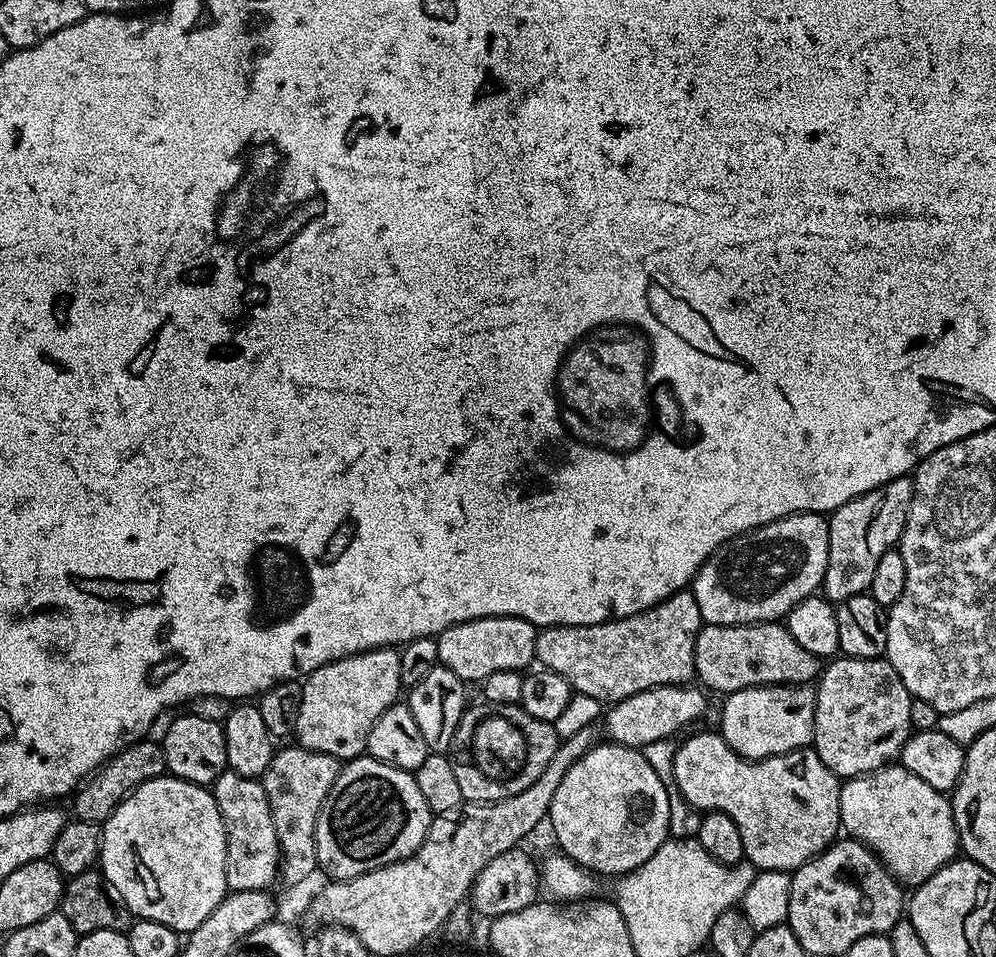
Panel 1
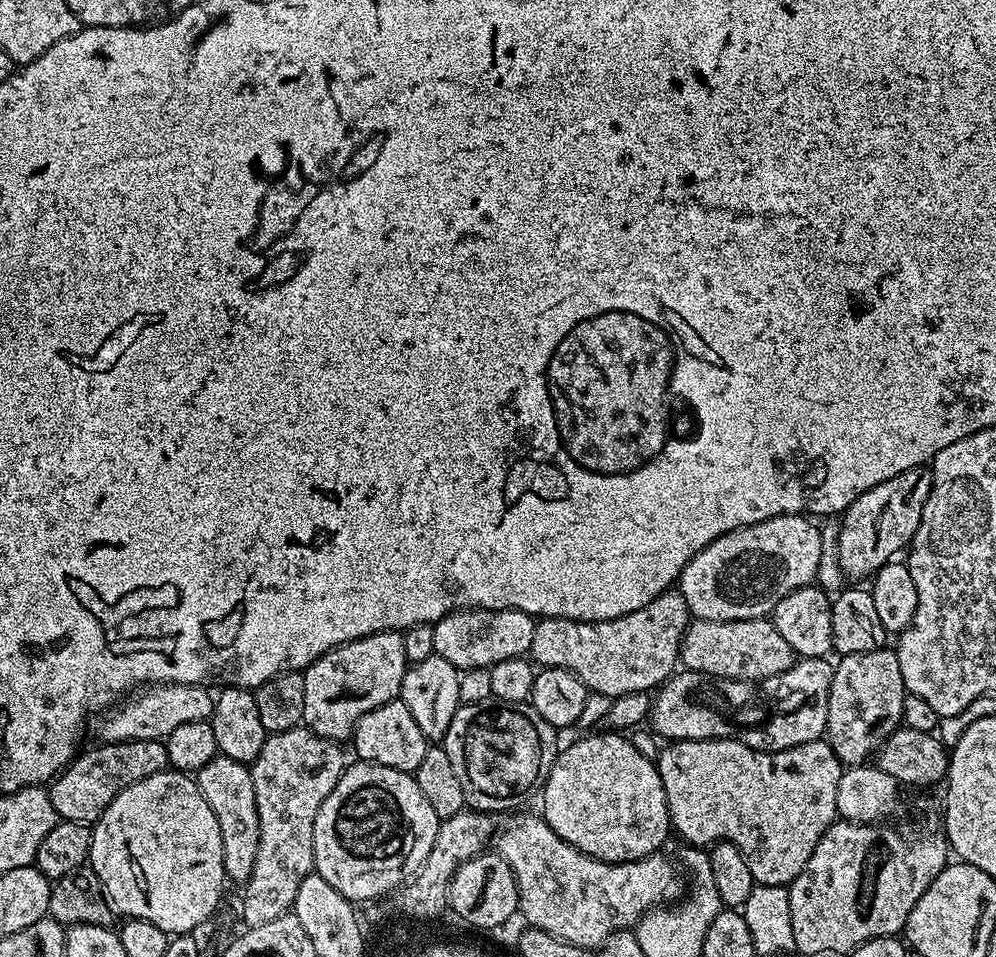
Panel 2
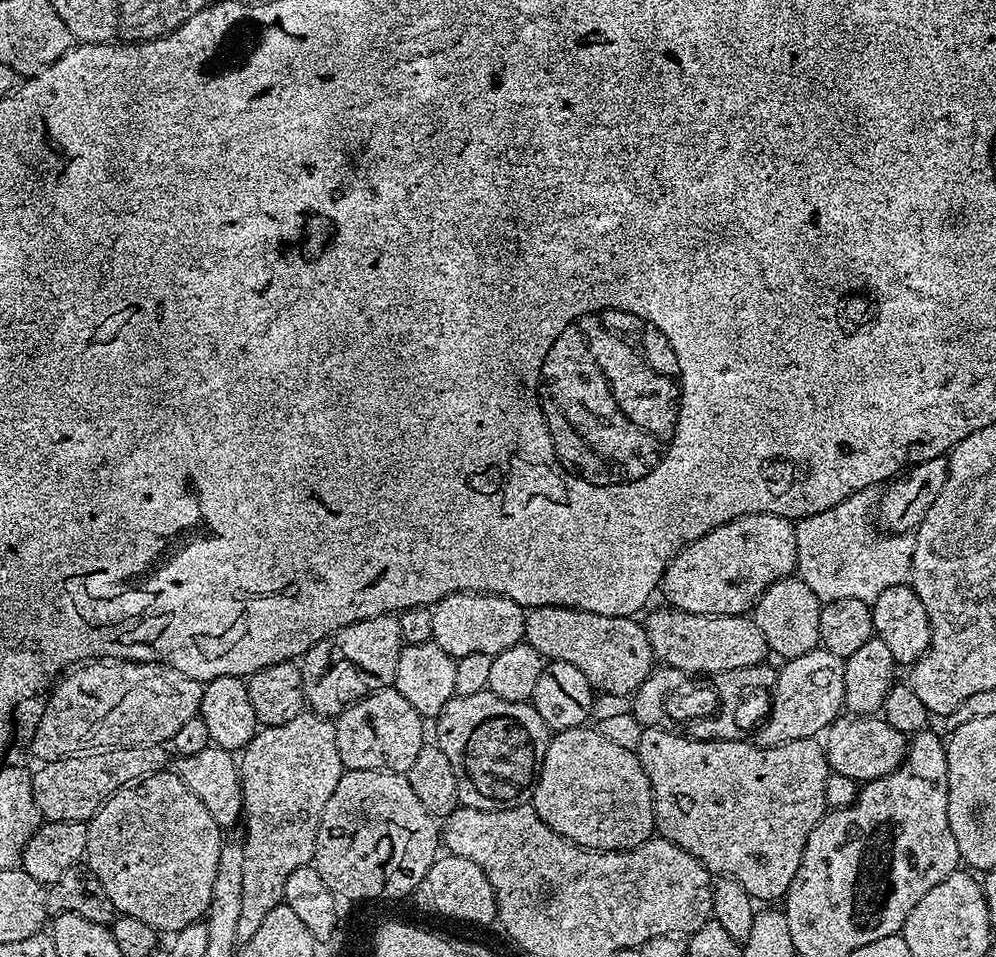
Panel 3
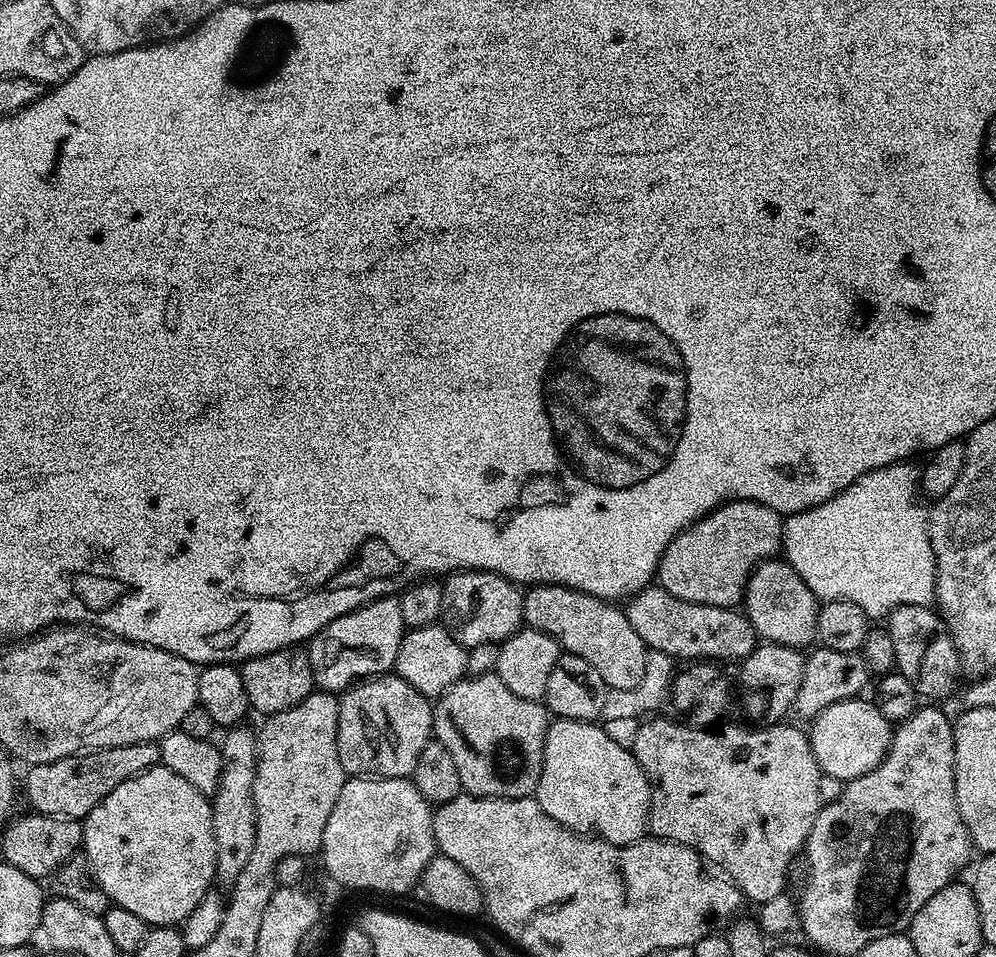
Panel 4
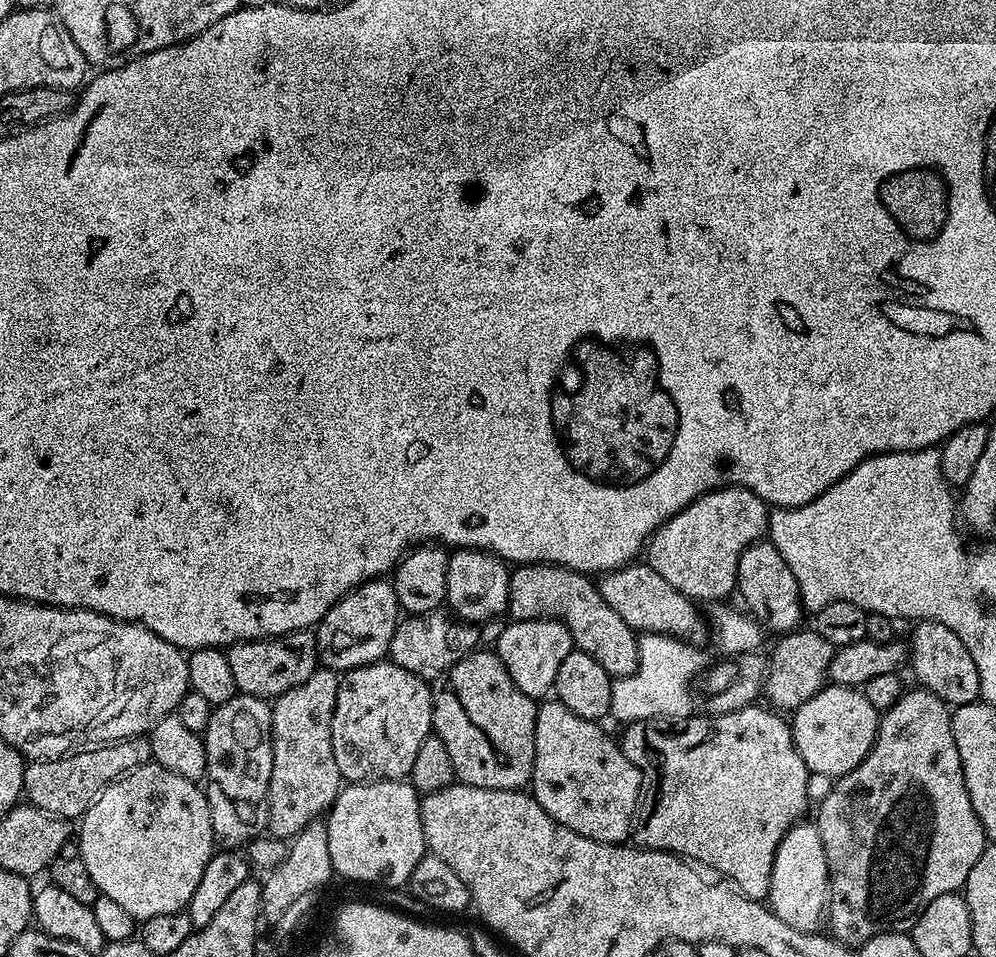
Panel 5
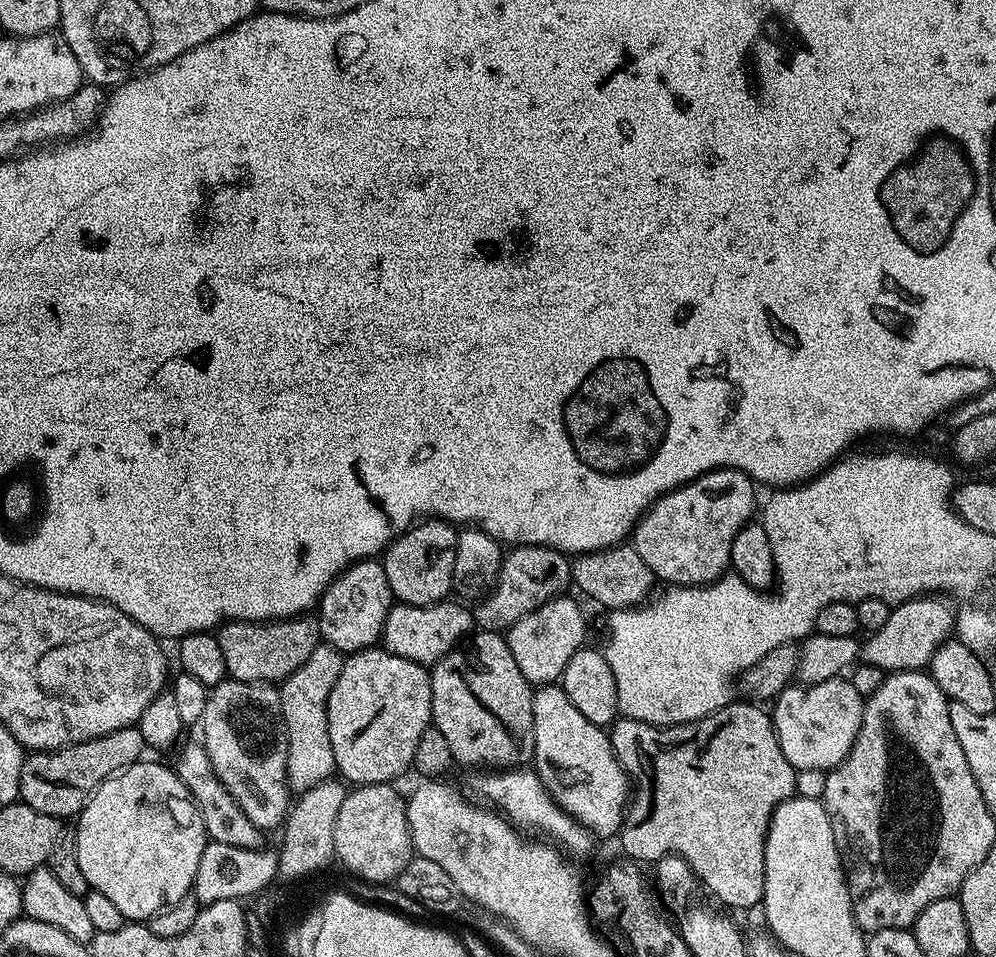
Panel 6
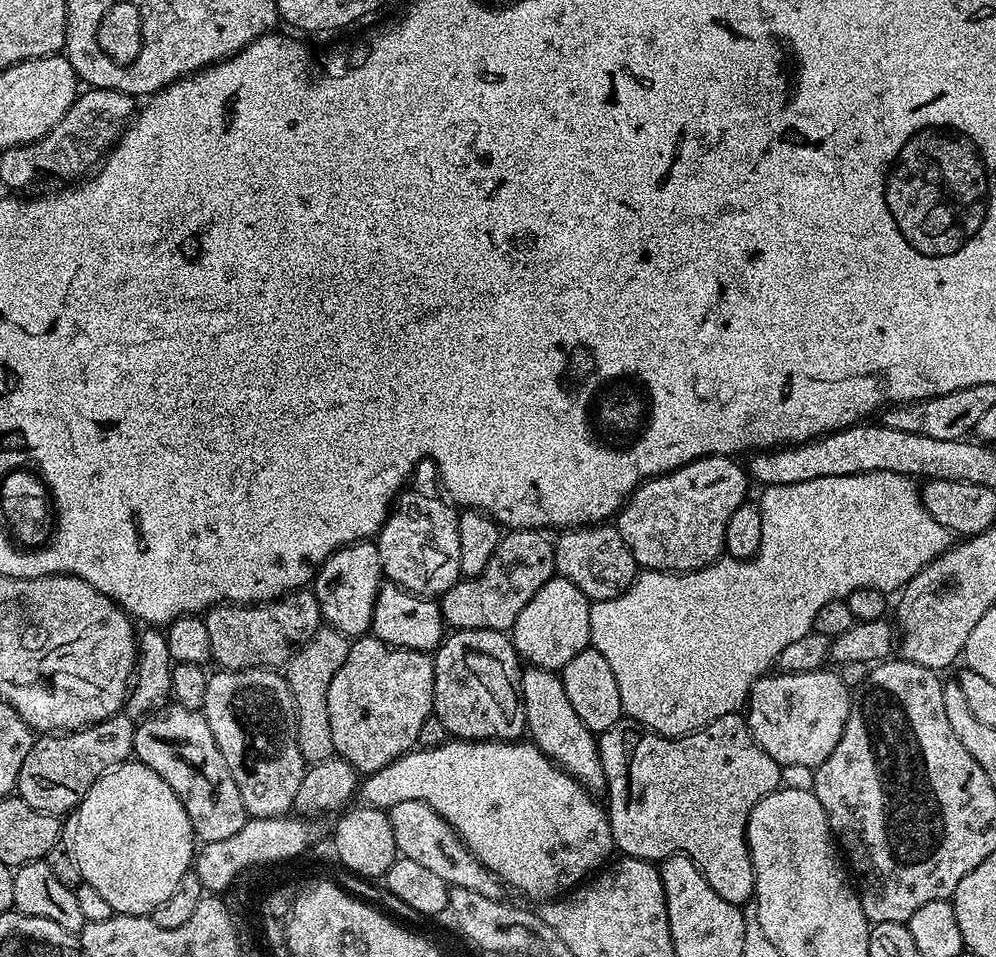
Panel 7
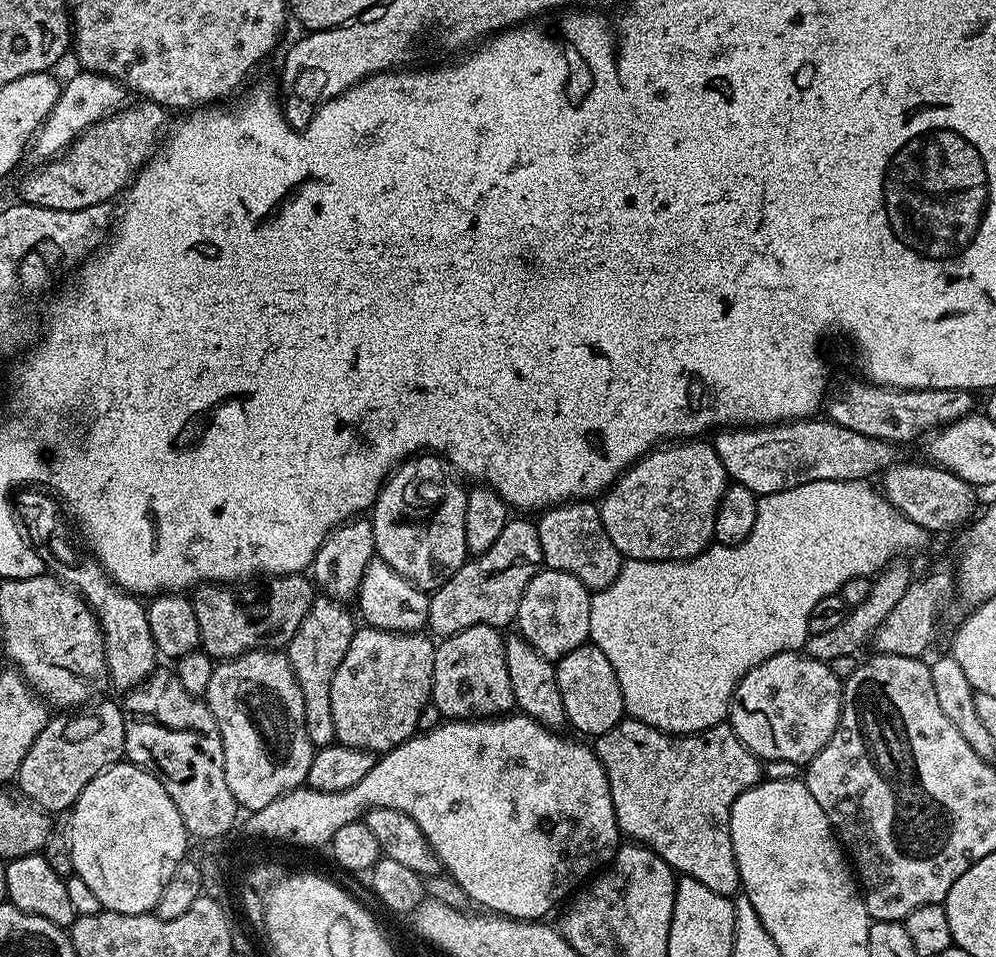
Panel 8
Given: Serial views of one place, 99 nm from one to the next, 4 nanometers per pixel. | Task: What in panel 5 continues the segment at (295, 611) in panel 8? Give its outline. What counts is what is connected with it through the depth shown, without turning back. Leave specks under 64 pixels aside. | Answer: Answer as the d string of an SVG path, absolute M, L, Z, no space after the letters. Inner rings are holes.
M315 631L291 632L265 640L243 640L227 649L230 671L234 673L237 693L274 702L286 690L302 686L320 664Z

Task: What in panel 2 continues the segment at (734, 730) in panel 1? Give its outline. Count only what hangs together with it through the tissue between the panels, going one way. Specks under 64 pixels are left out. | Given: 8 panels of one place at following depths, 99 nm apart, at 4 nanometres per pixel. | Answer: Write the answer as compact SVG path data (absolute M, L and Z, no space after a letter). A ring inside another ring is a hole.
M809 656L797 659L790 670L763 681L762 688L772 700L788 700L785 712L776 712L761 728L748 728L742 733L746 746L759 752L781 752L806 742L821 739L826 733L826 710L828 709L828 687L832 681L833 665L827 659Z

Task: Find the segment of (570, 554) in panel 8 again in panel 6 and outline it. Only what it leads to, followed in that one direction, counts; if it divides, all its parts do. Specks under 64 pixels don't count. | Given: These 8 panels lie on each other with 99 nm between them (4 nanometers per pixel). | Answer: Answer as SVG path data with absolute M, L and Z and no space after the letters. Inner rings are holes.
M621 542L615 548L603 548L597 552L585 552L577 555L571 561L572 565L572 584L580 587L590 599L596 604L601 604L604 610L615 610L618 608L634 608L649 599L653 595L654 577L650 566L638 558L638 554L633 550L631 543Z

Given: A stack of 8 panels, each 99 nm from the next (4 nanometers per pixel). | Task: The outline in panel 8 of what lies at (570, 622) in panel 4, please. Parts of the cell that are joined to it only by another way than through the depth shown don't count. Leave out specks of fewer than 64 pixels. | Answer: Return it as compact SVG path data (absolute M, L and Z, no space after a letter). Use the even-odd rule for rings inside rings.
M516 518L509 519L508 525L502 529L502 534L498 534L498 539L494 542L494 546L490 546L490 550L486 550L480 556L472 556L464 561L462 567L451 576L450 579L440 588L435 589L428 597L428 623L426 625L427 631L433 637L443 638L445 636L453 636L462 630L470 630L470 626L490 626L497 630L504 630L507 624L511 625L518 614L518 602L522 602L522 594L526 590L528 583L535 578L537 572L541 571L544 559L542 558L542 542L538 542L538 530L535 523L528 518L520 518L524 520L516 520Z

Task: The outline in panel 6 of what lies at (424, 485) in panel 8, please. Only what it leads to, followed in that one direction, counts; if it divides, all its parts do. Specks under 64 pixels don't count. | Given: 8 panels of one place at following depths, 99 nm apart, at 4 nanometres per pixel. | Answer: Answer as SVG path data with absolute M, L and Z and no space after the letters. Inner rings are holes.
M435 518L417 522L407 532L400 533L388 545L382 556L386 570L386 582L393 597L402 604L438 604L452 592L452 575L454 574L454 550L456 549L457 529L453 525Z

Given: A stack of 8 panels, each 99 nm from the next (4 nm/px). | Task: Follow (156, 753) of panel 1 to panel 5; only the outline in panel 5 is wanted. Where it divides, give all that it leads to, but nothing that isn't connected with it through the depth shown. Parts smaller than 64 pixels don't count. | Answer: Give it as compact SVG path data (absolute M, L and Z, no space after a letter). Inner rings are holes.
M147 735L131 736L111 744L88 746L67 756L58 756L55 760L34 760L24 769L23 795L27 803L46 810L51 816L80 818L100 797L103 788L151 760L152 747Z

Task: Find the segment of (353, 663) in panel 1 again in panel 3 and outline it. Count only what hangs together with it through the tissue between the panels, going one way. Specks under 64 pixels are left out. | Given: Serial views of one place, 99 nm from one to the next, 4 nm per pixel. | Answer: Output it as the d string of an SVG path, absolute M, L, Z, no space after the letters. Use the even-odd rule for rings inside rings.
M395 615L359 620L322 638L299 661L307 707L320 716L335 718L363 696L393 687L398 654L404 646L402 626Z

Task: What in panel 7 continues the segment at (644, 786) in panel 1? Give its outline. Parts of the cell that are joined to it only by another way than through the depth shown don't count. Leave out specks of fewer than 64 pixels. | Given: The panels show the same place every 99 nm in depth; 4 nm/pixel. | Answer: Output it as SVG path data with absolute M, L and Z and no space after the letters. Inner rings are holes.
M525 667L520 674L520 693L524 699L527 735L531 743L546 754L557 766L589 790L605 787L604 771L600 761L597 737L578 718L570 698L566 698L564 681L555 671L546 668Z

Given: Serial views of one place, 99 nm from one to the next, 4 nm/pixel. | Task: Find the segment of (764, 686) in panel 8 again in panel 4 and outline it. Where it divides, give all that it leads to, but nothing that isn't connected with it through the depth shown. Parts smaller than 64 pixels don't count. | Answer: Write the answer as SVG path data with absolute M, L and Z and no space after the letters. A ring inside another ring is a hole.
M853 698L826 706L811 721L810 739L821 773L845 782L870 774L882 762L892 744L893 725L871 699Z

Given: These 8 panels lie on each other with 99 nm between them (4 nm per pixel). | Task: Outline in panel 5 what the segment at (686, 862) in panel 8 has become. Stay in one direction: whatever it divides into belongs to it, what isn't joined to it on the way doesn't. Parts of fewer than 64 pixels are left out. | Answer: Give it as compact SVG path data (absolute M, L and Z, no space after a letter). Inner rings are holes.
M760 707L717 716L693 714L679 720L633 720L618 743L643 777L642 799L634 821L635 843L675 852L713 868L736 883L742 894L763 901L770 890L774 854L785 834L810 808L810 801L806 794L809 770L792 741L791 723L779 711Z

